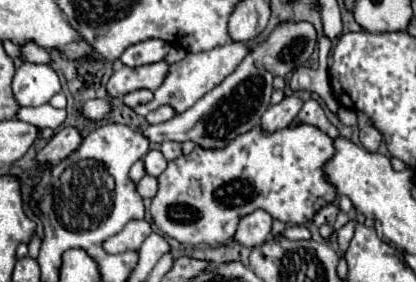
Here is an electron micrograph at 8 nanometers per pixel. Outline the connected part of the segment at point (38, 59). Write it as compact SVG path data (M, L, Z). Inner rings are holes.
M27 40L27 44L19 46L23 60L31 62L31 64L51 64L51 56L45 48L39 48L39 44L35 44L33 40Z

